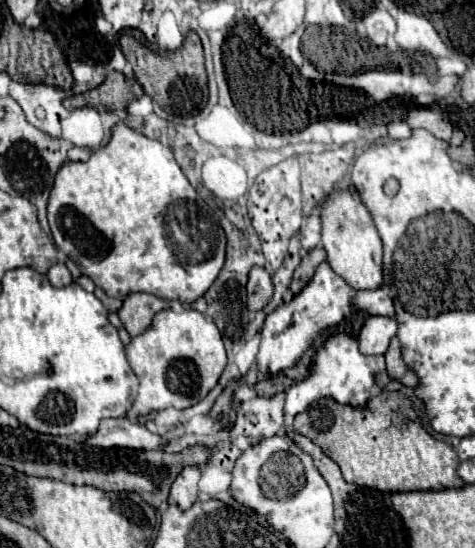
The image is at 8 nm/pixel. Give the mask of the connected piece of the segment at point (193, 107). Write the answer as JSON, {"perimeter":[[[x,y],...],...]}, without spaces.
{"perimeter":[[[191,32],[183,48],[169,52],[169,50],[159,50],[155,54],[155,48],[147,48],[139,42],[133,46],[135,52],[135,78],[143,86],[145,94],[151,96],[167,114],[173,116],[195,116],[201,112],[207,104],[207,74],[205,74],[205,62],[203,62],[203,48],[201,40],[195,32]]]}

